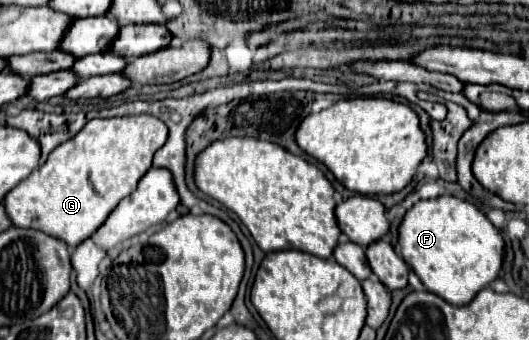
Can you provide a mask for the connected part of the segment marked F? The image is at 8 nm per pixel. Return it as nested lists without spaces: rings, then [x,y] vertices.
[[[451,195],[417,201],[403,215],[397,231],[403,261],[413,269],[427,291],[439,295],[447,303],[467,305],[501,269],[503,237],[469,201]]]

